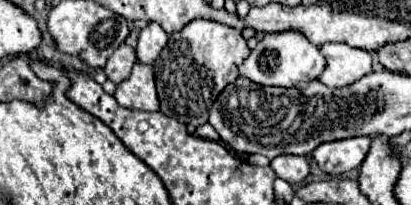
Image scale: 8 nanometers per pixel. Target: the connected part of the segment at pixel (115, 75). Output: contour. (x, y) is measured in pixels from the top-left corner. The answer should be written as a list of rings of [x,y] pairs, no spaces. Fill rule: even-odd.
[[[119,45],[115,49],[115,53],[107,59],[107,65],[103,67],[107,77],[115,83],[121,83],[123,79],[127,79],[131,75],[131,67],[137,63],[137,57],[135,57],[135,49],[129,47],[129,45]]]

